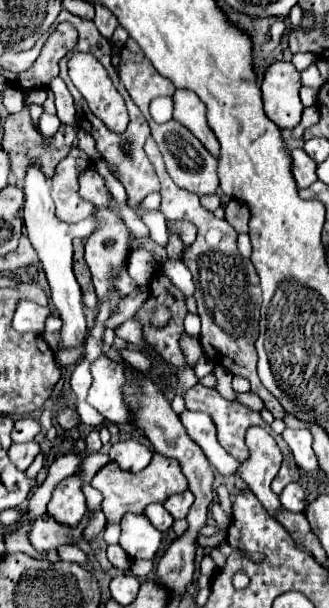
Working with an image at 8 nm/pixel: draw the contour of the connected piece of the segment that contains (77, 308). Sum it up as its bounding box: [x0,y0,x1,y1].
[24,166,102,346]

